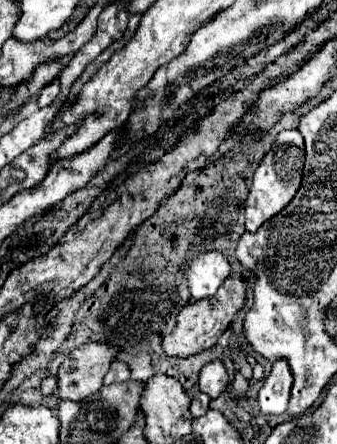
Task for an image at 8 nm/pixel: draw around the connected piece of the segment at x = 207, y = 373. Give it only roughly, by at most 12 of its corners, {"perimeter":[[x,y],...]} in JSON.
{"perimeter":[[221,361],[199,371],[199,389],[215,399],[227,391],[227,371]]}

